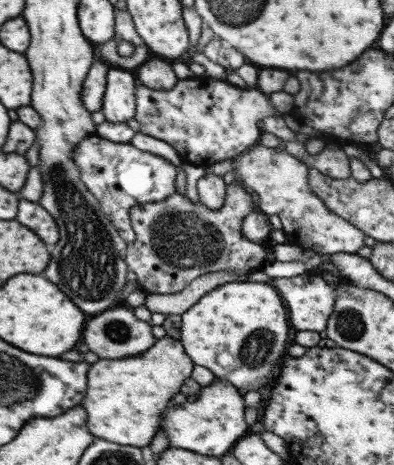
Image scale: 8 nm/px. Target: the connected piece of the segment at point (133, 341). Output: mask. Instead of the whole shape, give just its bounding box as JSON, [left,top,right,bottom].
[83,307,156,359]

